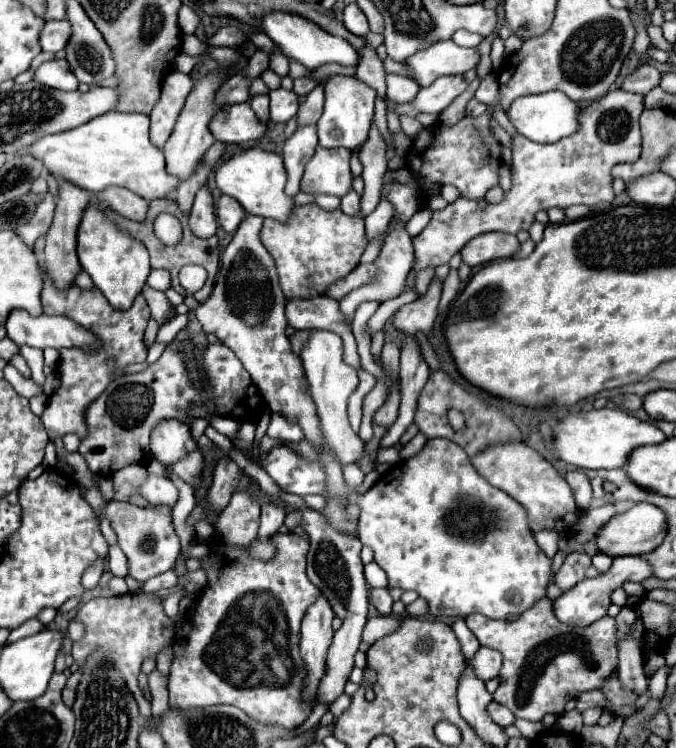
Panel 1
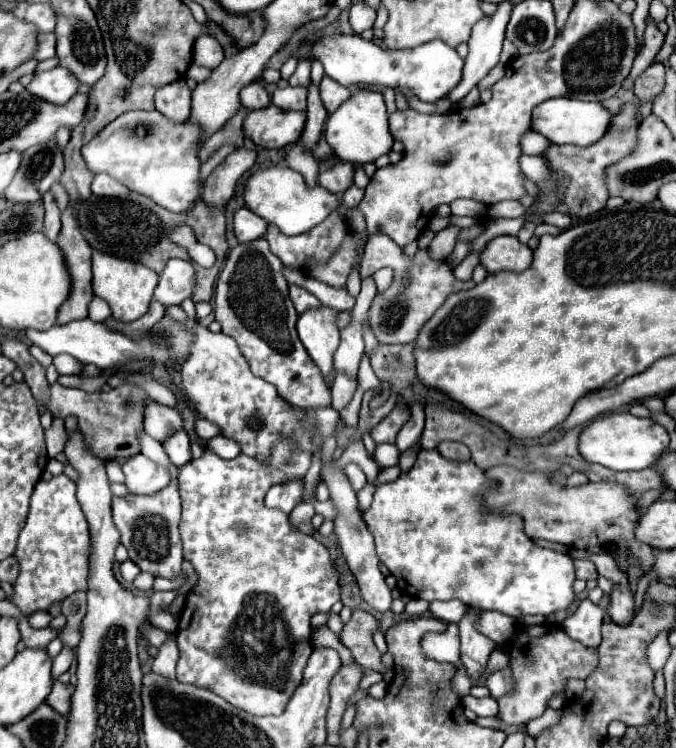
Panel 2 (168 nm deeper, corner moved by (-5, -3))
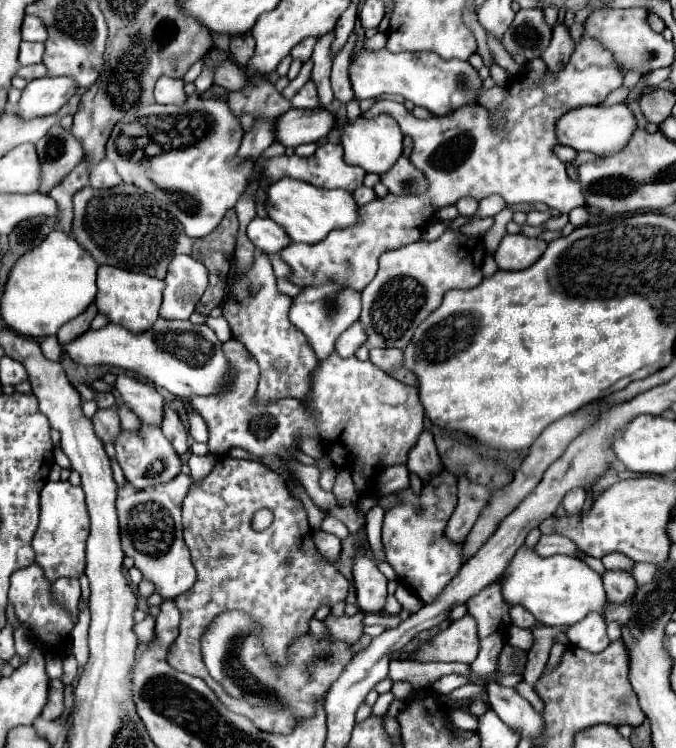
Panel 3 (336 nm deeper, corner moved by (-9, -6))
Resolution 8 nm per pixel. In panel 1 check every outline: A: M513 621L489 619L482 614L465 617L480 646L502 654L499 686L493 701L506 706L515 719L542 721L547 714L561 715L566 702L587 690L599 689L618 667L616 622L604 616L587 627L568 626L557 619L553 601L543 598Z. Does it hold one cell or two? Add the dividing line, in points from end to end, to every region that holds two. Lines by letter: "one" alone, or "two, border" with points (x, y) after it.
A: one

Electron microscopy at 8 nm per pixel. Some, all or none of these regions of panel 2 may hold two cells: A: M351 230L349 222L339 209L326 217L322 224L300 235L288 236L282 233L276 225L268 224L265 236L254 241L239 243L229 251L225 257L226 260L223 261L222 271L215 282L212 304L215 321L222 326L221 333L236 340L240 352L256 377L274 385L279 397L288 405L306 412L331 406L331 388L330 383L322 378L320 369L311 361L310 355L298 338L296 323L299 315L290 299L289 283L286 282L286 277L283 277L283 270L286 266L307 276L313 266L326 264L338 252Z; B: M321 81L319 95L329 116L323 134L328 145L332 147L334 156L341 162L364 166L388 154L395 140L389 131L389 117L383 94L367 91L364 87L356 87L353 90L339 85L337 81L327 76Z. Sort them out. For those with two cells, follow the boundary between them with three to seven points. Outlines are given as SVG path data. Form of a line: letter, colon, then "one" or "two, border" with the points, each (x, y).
A: two, border (265, 236), (268, 248), (285, 265)
B: two, border (352, 89), (341, 104), (328, 115)

